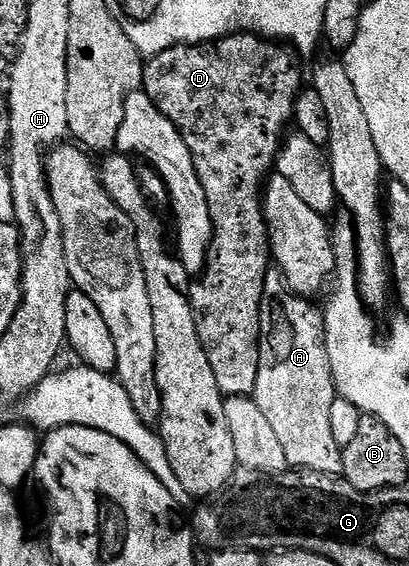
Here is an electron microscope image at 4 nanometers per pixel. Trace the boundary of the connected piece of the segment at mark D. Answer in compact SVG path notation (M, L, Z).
M234 33L226 35L224 39L215 39L212 43L194 45L180 43L178 47L167 49L163 53L152 56L145 63L145 78L143 90L151 101L179 129L183 141L187 141L187 149L191 149L195 161L195 173L199 173L199 181L203 185L203 193L207 193L207 209L211 209L213 222L213 240L209 246L209 256L205 262L205 269L199 278L192 284L189 293L189 302L193 304L193 316L197 322L199 341L204 345L207 361L211 361L211 373L215 373L215 381L219 385L221 394L226 397L235 395L252 396L255 381L259 377L259 349L261 348L261 302L265 296L265 278L271 269L271 252L269 249L269 227L265 223L265 204L263 202L263 184L268 180L274 170L277 157L282 149L283 140L293 123L293 110L297 96L303 90L301 84L301 67L297 64L298 56L288 46L277 41L270 41L252 33Z

